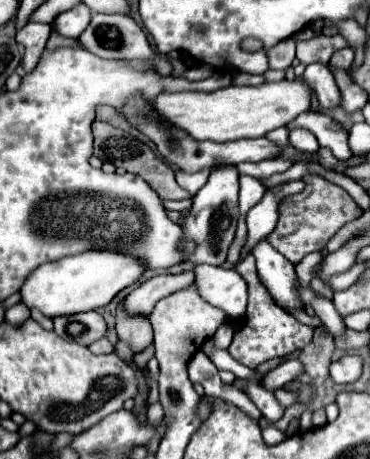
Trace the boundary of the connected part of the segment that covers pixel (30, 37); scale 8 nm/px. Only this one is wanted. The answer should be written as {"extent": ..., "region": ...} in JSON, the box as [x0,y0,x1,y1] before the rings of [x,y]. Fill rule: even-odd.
{"extent":[16,22,50,72],"region":[[[28,22],[16,34],[16,40],[20,44],[24,44],[24,48],[26,48],[24,58],[22,58],[22,68],[26,72],[30,72],[34,68],[34,64],[38,64],[38,58],[44,52],[48,36],[50,36],[50,24],[38,24],[38,22]]]}

